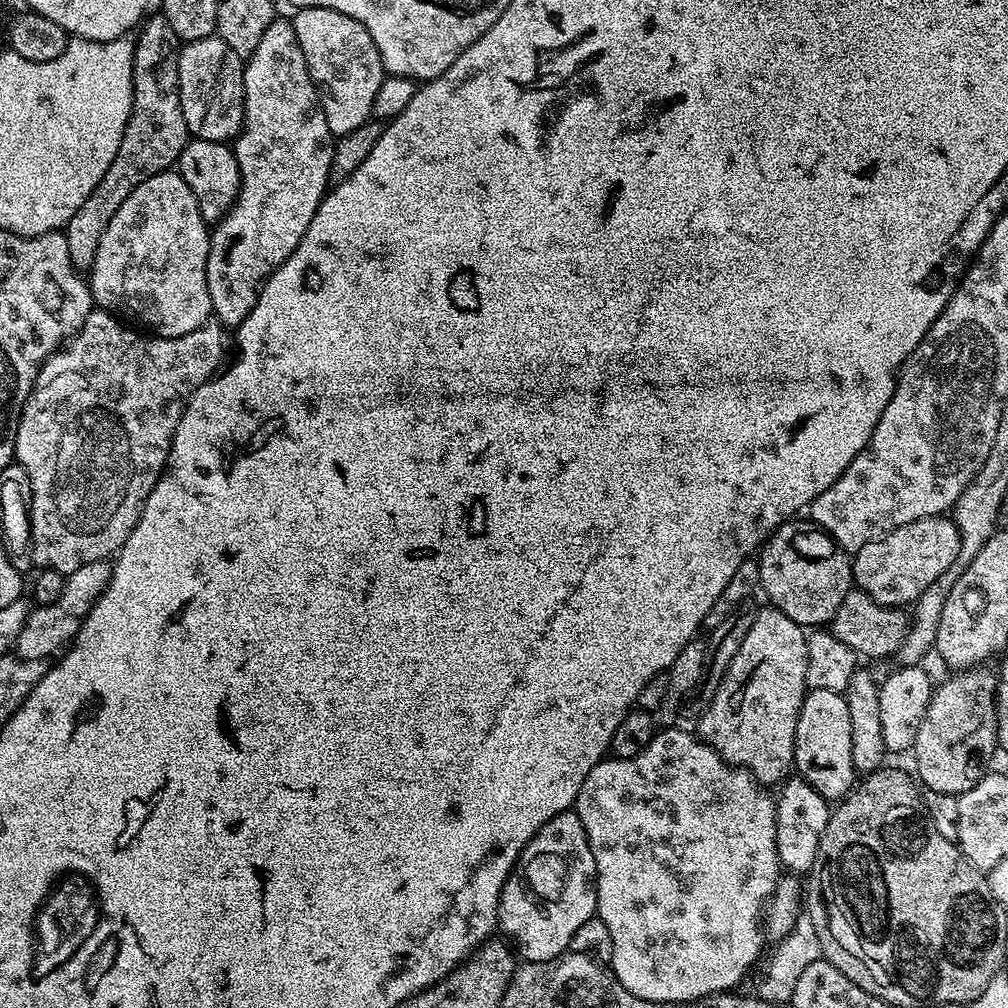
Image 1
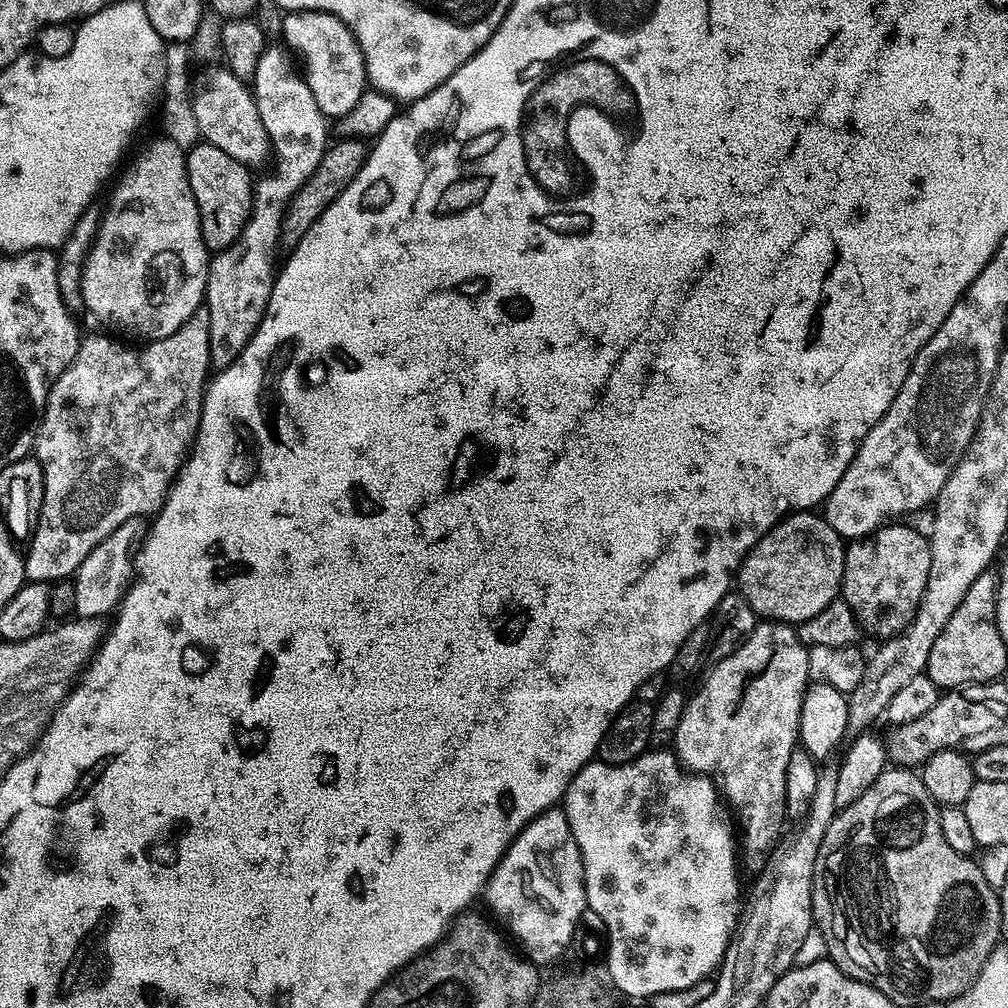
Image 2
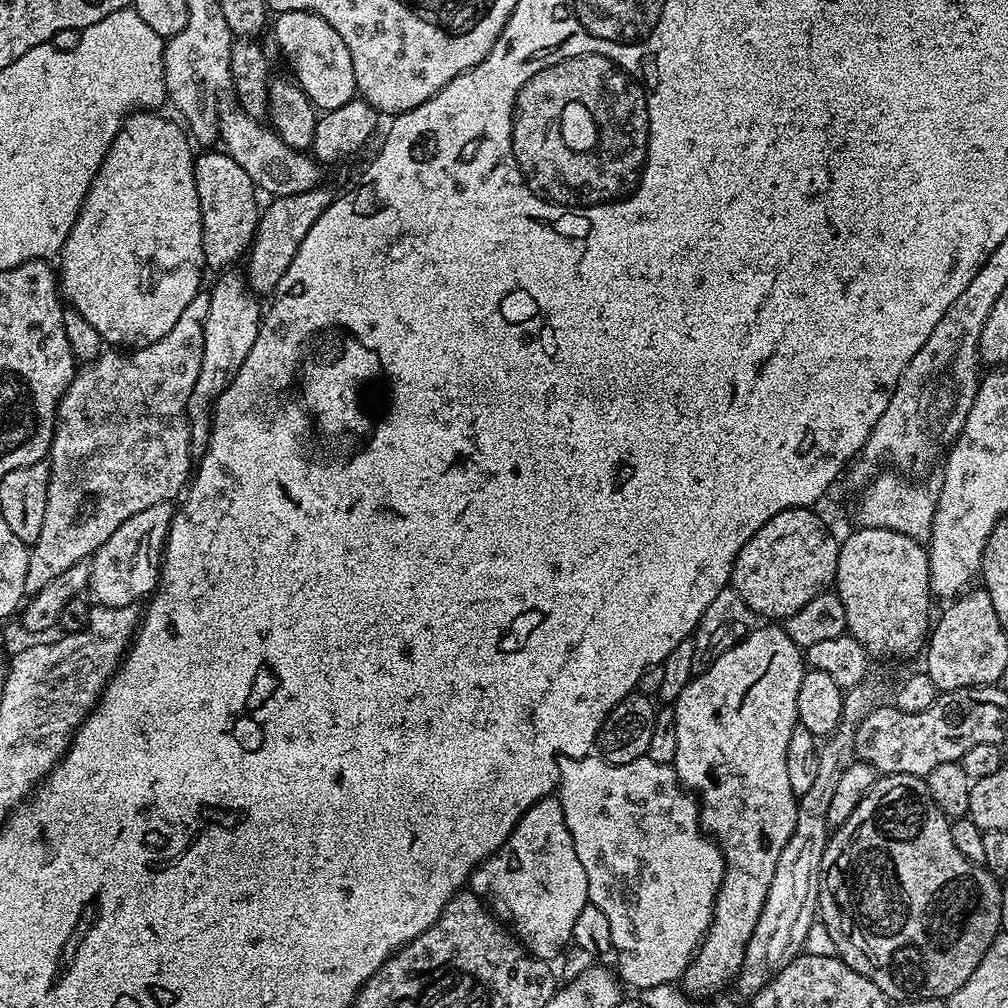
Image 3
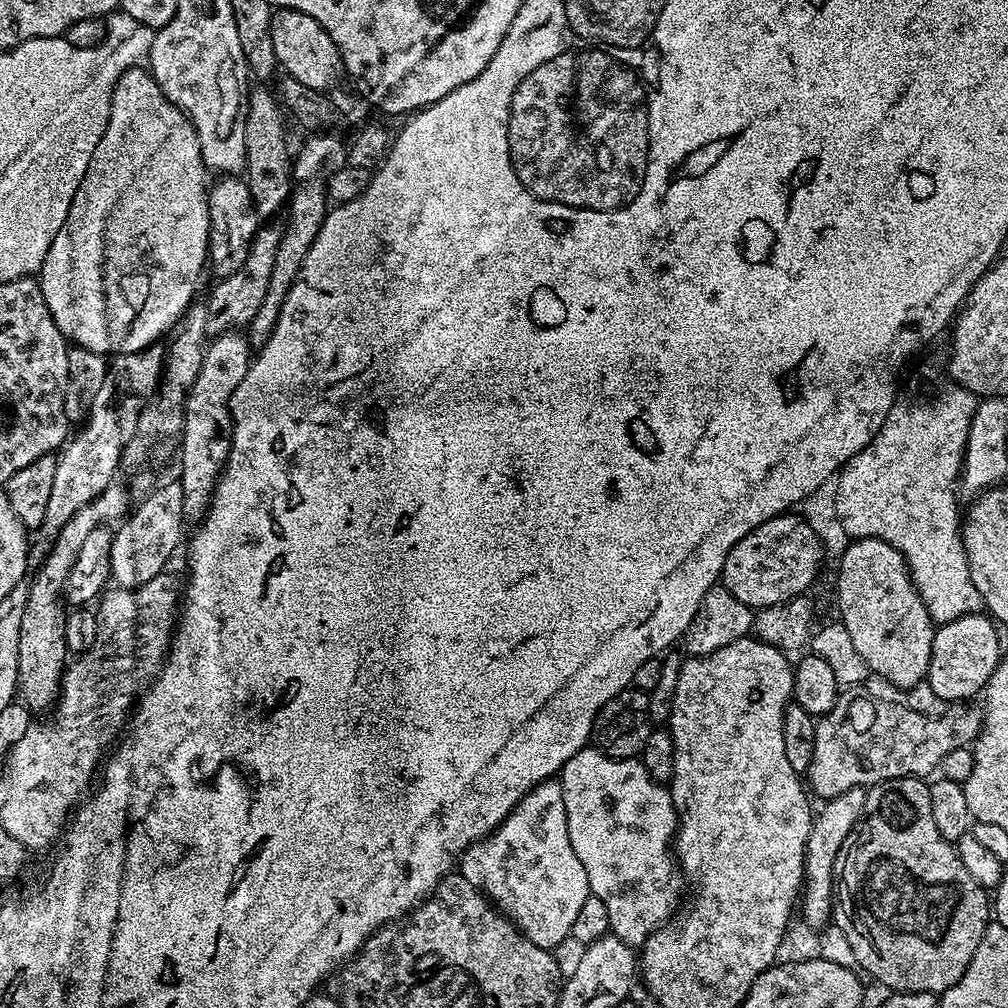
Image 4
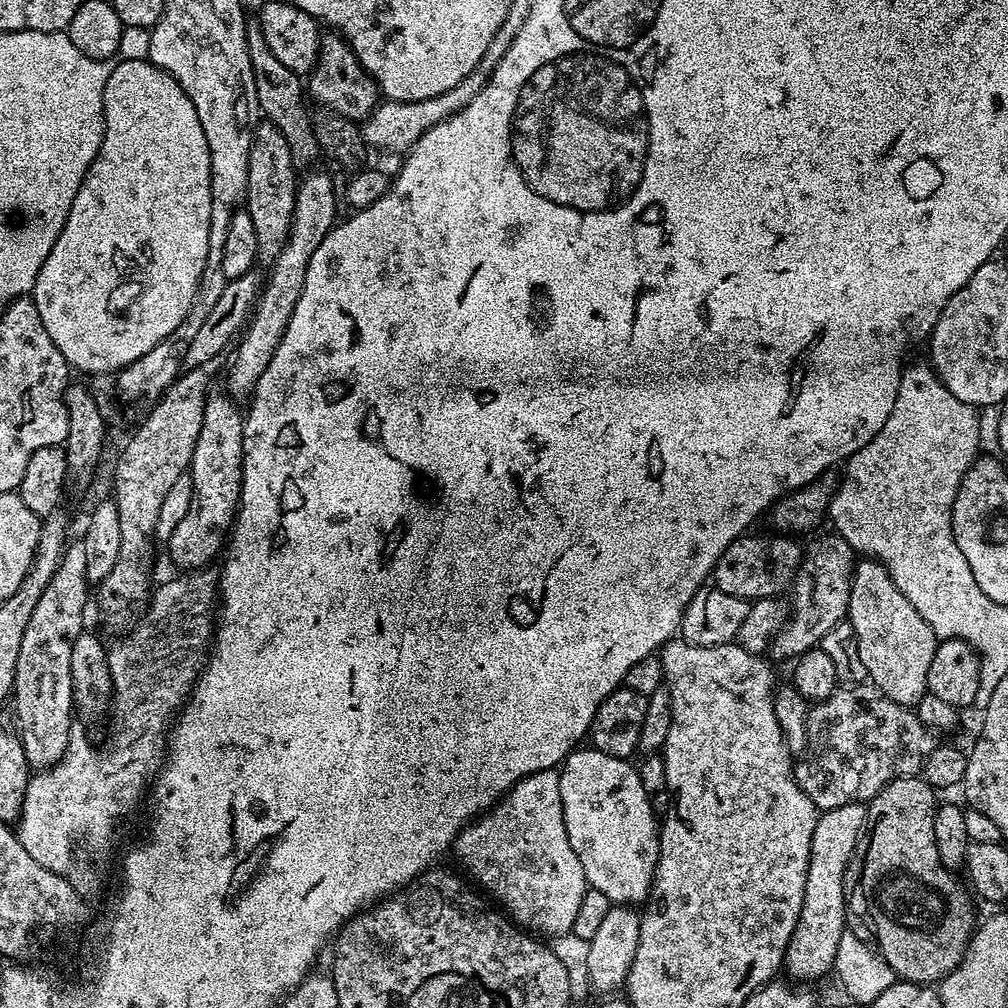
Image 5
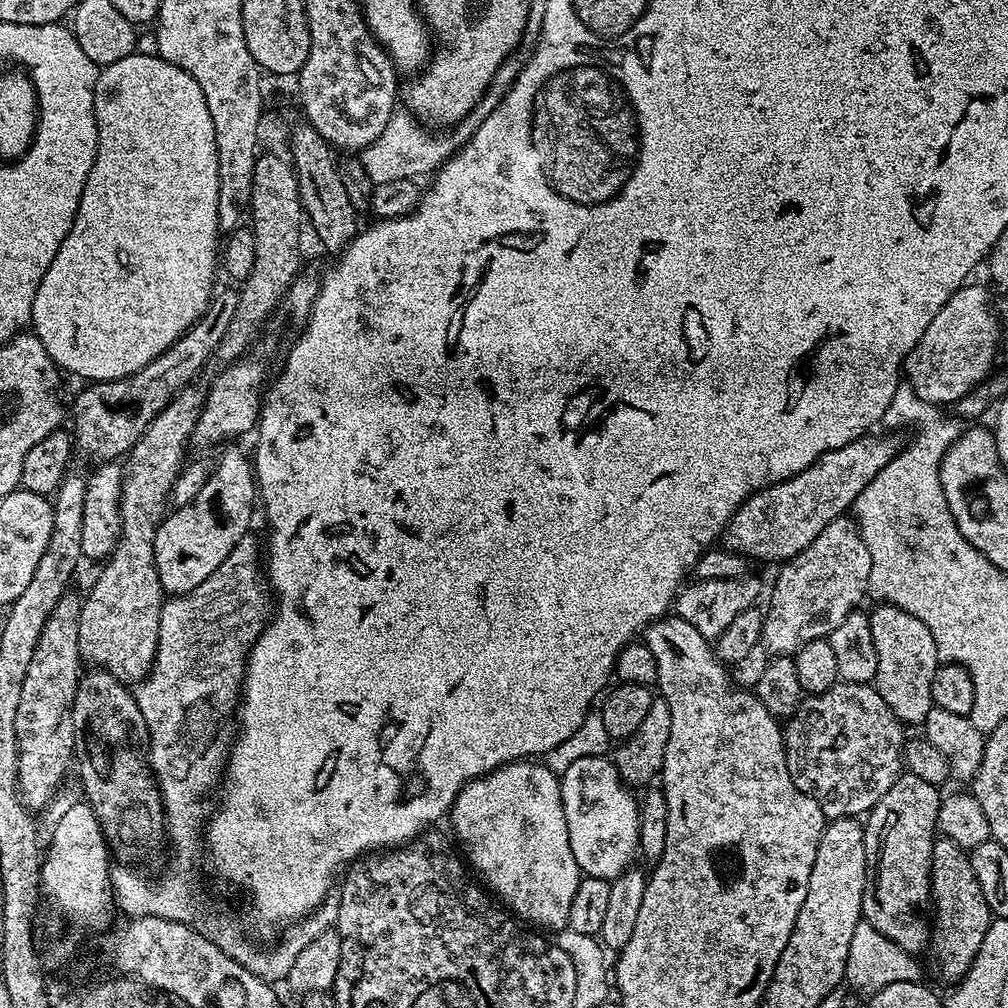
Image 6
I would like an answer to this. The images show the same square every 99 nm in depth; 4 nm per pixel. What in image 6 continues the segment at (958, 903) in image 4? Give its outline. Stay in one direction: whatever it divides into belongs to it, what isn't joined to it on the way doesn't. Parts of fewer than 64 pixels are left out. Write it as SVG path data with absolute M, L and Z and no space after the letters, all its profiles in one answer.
M901 774L897 776L894 786L890 786L886 794L882 794L880 801L866 816L866 820L884 820L884 828L888 828L888 832L884 832L884 852L880 852L880 872L876 872L876 896L880 896L880 904L884 904L884 912L888 912L892 920L915 920L912 924L884 924L881 934L888 936L902 950L911 954L919 954L923 948L925 951L930 944L930 924L921 917L923 912L930 908L932 845L938 832L936 819L940 813L941 799L942 792L939 787L911 774Z

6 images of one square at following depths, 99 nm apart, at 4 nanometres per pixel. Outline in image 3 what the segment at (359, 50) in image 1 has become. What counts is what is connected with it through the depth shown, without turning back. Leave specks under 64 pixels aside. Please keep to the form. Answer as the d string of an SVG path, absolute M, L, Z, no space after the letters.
M290 10L275 17L270 32L276 35L280 52L292 67L291 75L295 83L299 84L317 110L338 110L338 106L346 106L346 102L350 102L357 95L350 50L346 42L342 42L342 34L338 34L338 30L334 30L334 26L326 22L326 18L313 12Z

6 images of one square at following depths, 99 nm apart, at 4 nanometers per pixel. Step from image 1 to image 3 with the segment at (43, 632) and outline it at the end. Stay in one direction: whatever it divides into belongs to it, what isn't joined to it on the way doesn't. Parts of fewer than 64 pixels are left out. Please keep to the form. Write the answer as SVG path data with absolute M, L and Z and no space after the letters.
M171 501L155 503L141 513L132 514L91 557L88 594L91 601L106 606L134 606L155 591L160 579L165 542L172 524L175 505Z

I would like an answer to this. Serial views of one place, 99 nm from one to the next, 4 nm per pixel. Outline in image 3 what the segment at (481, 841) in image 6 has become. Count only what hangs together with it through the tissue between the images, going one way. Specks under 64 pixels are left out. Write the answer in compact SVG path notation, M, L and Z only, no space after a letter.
M555 795L542 797L526 810L526 814L522 814L502 847L489 854L473 870L470 888L491 909L496 919L507 925L516 939L539 960L555 961L555 956L559 957L572 944L574 921L578 914L582 914L582 906L590 903L588 883L586 870L582 870L582 862L578 862L570 830L566 830L562 806Z

